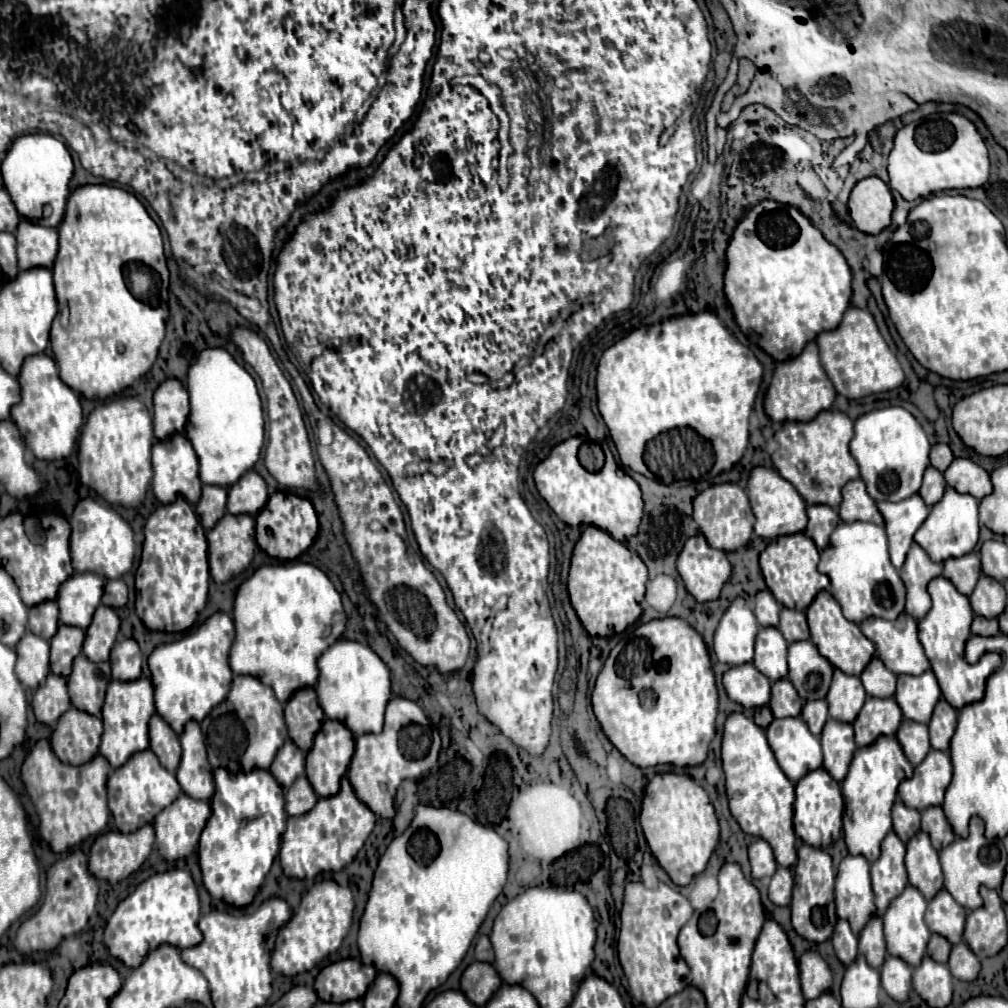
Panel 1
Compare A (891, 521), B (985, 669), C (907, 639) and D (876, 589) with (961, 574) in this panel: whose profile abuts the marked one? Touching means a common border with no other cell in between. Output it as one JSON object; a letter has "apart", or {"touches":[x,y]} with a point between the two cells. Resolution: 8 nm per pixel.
{"A":"apart","B":{"touches":[954,586]},"C":"apart","D":"apart"}

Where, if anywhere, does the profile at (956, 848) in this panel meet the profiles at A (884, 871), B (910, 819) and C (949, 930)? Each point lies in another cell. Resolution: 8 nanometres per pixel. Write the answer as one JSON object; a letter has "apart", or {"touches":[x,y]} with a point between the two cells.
{"A":"apart","B":"apart","C":{"touches":[955,899]}}

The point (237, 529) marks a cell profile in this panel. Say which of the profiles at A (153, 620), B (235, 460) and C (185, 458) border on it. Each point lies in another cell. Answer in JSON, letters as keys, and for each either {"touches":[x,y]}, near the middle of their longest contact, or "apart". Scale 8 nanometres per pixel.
{"A":{"touches":[207,555]},"B":"apart","C":"apart"}

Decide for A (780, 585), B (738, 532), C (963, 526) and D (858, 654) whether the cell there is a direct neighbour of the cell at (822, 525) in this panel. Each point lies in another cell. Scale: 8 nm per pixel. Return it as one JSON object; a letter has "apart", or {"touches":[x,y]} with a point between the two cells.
{"A":{"touches":[812,540]},"B":"apart","C":"apart","D":"apart"}

